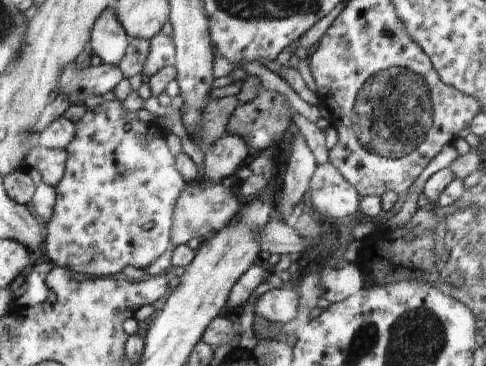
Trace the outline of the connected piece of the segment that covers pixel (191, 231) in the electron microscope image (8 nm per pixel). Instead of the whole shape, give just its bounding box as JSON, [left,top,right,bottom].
[173,183,242,246]

